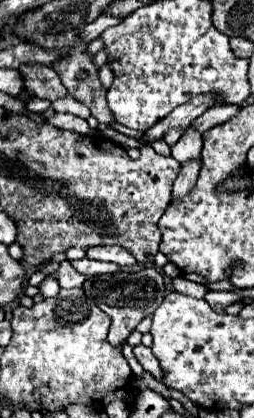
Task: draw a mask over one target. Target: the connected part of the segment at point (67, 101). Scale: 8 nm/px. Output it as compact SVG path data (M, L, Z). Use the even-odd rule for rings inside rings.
M65 95L57 101L53 101L51 105L57 113L71 113L71 115L77 115L77 117L83 117L83 119L89 119L91 117L91 111L89 107L85 107L85 103L79 103L75 97L71 95Z

